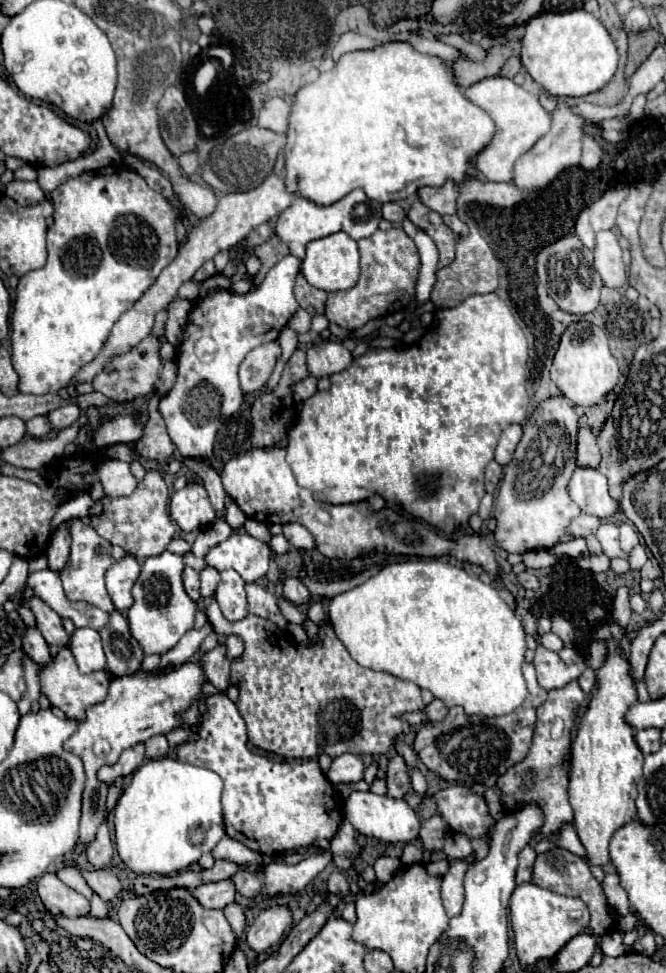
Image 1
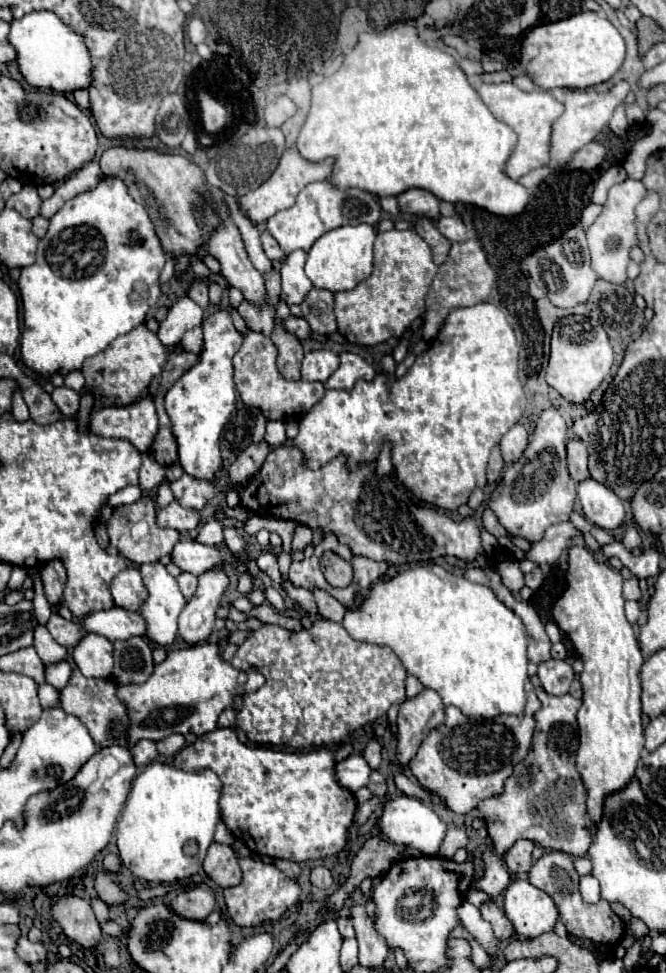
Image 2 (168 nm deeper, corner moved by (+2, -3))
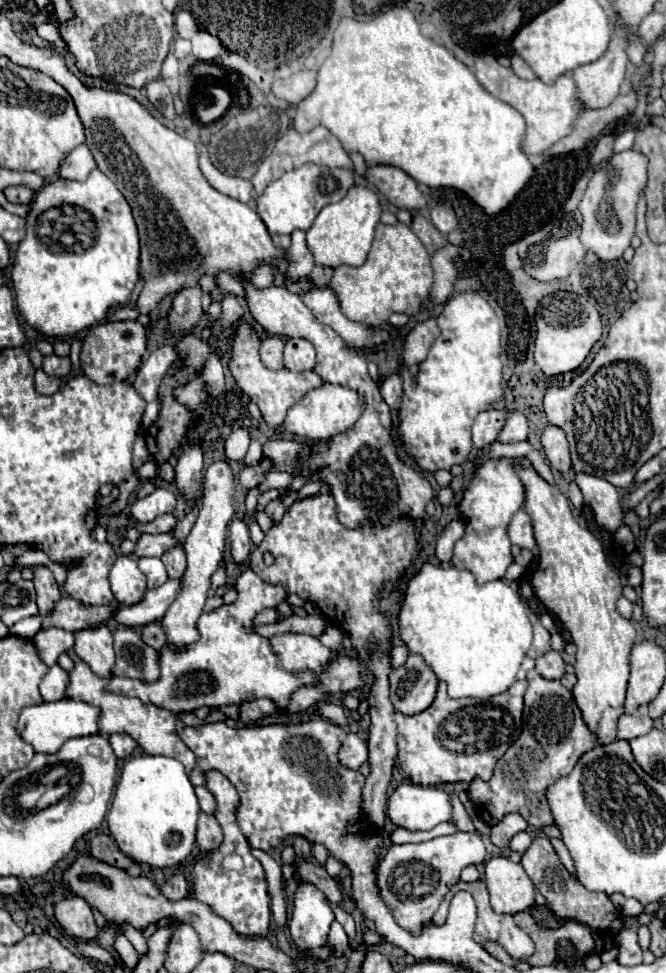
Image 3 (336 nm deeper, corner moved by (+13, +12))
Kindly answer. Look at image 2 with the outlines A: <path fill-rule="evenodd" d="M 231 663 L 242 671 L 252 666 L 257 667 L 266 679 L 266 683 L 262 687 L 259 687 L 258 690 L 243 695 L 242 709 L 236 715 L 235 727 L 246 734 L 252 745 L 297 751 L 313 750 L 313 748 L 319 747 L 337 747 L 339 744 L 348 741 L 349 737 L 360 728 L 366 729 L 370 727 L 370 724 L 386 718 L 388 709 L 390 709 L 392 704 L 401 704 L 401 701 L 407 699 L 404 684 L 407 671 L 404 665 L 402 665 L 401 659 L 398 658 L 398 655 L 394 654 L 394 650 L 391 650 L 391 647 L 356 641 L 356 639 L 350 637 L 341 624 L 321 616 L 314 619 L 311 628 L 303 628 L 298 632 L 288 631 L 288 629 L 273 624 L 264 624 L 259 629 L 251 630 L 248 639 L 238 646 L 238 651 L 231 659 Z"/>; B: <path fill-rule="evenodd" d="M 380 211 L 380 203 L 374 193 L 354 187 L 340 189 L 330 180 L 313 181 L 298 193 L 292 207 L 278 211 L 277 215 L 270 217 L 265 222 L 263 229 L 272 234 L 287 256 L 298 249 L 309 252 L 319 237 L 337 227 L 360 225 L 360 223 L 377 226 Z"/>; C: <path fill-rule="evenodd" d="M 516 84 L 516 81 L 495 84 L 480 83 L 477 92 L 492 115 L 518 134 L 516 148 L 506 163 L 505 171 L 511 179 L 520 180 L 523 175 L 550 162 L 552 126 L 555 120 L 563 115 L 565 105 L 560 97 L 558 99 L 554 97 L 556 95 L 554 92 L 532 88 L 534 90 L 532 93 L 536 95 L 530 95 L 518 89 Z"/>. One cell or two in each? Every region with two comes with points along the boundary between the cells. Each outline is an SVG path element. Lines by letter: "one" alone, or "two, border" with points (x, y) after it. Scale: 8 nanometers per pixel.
A: one
B: one
C: one

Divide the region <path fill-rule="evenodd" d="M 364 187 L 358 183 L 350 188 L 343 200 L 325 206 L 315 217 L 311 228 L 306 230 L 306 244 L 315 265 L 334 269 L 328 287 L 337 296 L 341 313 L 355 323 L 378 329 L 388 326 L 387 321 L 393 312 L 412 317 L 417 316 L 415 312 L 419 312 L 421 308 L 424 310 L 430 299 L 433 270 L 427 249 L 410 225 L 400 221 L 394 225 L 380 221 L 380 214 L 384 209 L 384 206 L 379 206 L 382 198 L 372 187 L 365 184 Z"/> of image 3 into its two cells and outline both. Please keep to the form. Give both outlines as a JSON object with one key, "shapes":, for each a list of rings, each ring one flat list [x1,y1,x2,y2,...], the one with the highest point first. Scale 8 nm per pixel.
{"shapes":[[[358,183,350,188,343,200,325,206,315,217,311,228,306,230,307,249,315,265,334,269,343,265,358,267,366,262,384,206,379,206,382,198,375,189,365,184,364,187]],[[380,221,376,224,373,243,369,249,366,262,362,266,338,266,334,268,333,275,329,284,333,290,341,313,349,320,372,329,385,328,388,326,389,316,393,312,406,314,409,317,417,316,415,312,425,308,430,299,430,289,433,285,433,270,430,264,430,255,423,242,419,240,410,225,401,223,390,225]]]}

